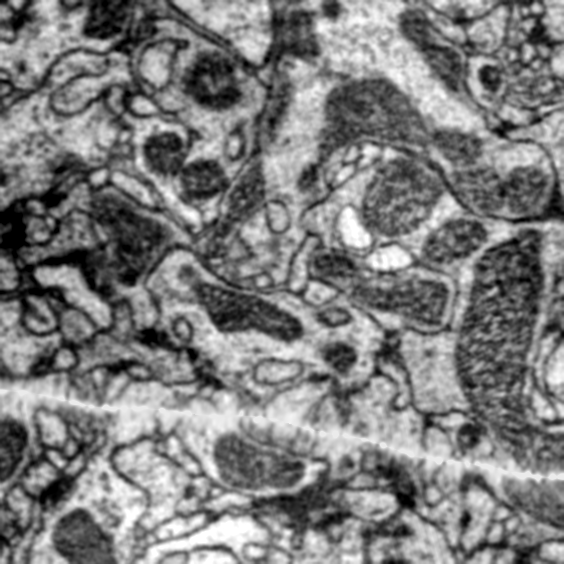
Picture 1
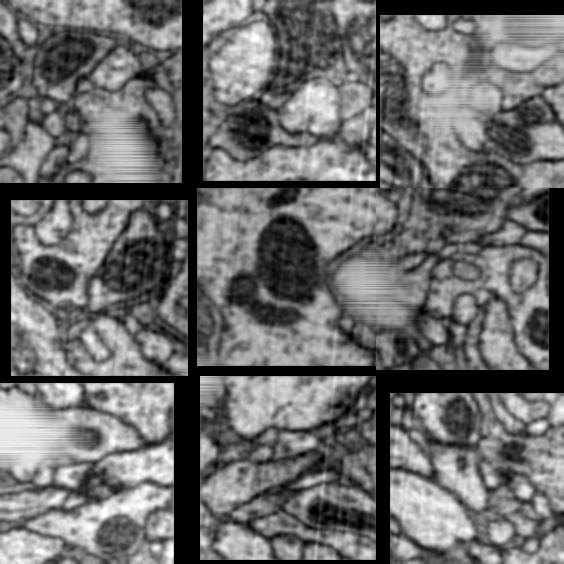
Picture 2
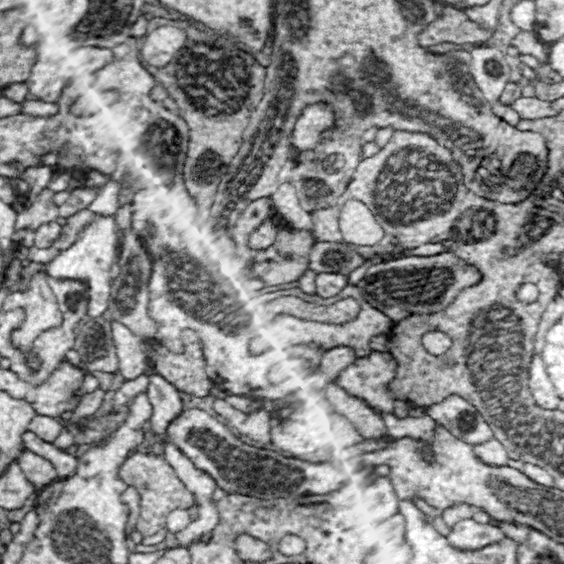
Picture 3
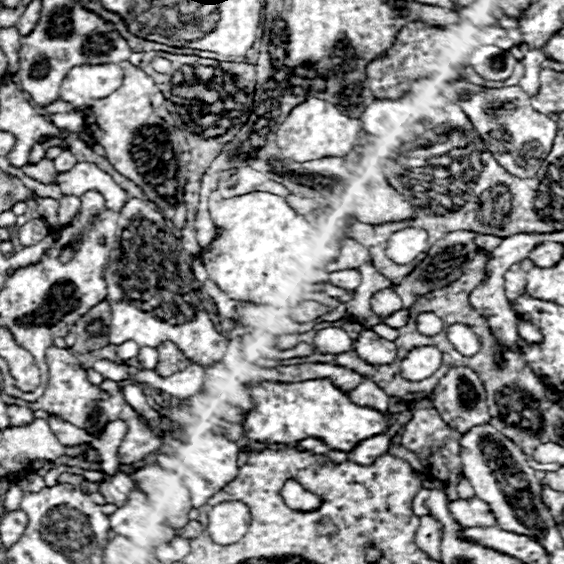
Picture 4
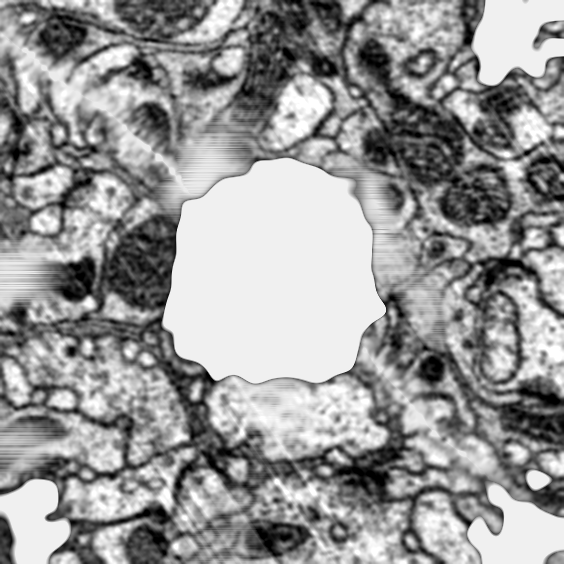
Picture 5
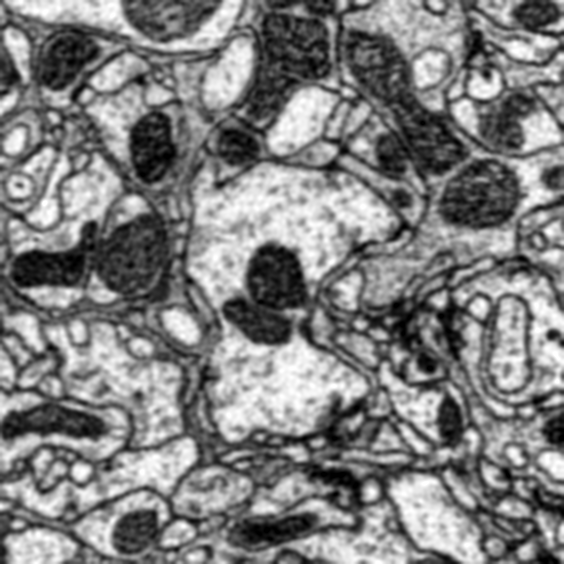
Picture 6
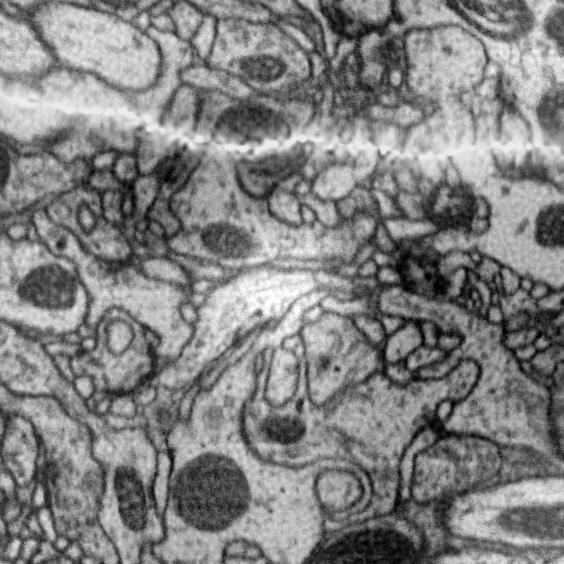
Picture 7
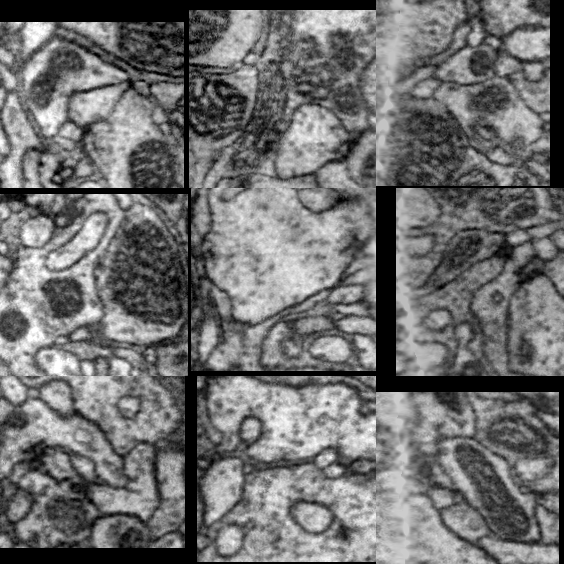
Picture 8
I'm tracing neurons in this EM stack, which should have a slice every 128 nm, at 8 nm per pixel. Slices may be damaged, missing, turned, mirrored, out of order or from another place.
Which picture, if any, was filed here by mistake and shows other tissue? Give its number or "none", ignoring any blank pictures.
7

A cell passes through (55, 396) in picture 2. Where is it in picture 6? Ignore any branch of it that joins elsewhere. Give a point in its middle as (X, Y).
(27, 325)

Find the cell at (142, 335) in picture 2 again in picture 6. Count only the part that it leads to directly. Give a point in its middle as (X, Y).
(142, 347)

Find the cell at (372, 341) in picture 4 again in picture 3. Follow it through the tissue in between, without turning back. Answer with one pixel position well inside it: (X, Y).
(368, 379)

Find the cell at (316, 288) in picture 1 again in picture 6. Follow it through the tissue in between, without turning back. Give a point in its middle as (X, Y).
(345, 294)

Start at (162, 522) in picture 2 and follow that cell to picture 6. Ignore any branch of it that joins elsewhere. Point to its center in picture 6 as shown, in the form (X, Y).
(179, 532)

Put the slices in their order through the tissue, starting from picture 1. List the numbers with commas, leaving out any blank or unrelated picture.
1, 3, 4, 8, 5, 6, 2

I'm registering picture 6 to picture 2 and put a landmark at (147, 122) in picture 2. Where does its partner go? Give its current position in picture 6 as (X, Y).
(154, 128)

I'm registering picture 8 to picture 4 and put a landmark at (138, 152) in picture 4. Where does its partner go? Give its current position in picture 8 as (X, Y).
(139, 174)

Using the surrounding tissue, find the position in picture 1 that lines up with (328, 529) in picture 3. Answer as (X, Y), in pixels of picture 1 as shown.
(332, 524)

